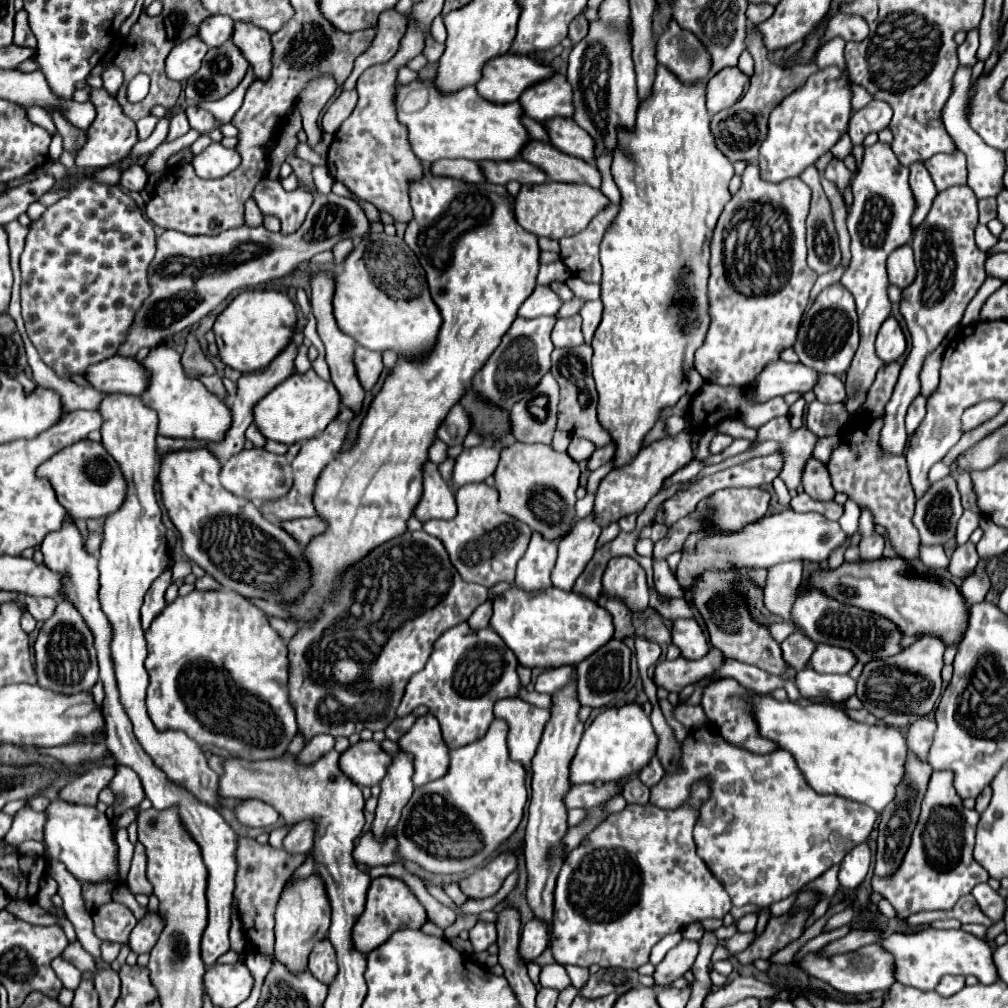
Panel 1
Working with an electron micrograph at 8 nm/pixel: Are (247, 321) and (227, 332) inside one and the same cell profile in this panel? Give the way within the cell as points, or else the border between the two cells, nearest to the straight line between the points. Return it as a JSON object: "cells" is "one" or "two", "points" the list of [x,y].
{"cells":"one","points":[[237,322]]}

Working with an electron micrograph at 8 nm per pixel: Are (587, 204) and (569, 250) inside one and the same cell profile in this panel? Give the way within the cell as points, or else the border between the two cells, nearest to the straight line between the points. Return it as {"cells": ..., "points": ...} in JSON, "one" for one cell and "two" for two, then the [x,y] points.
{"cells":"two","points":[[559,240],[560,238],[579,234],[582,230],[585,230],[592,221],[592,218],[607,207],[609,203]]}

